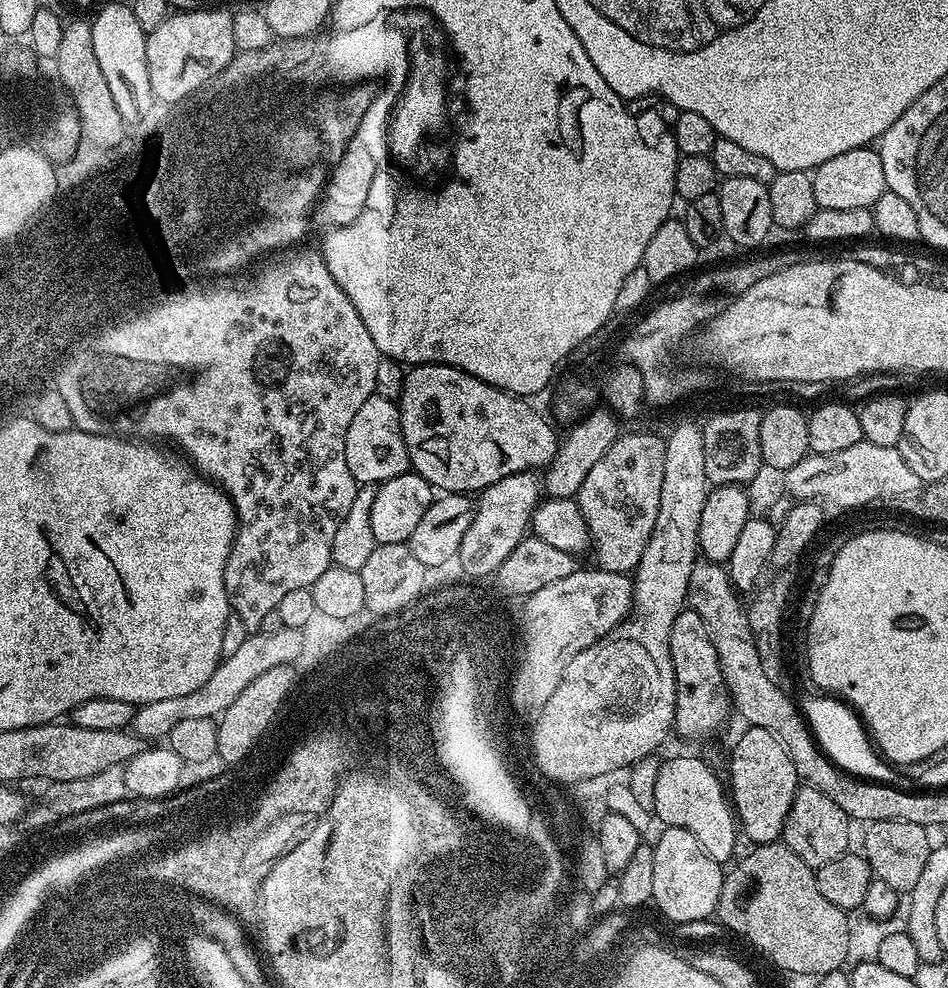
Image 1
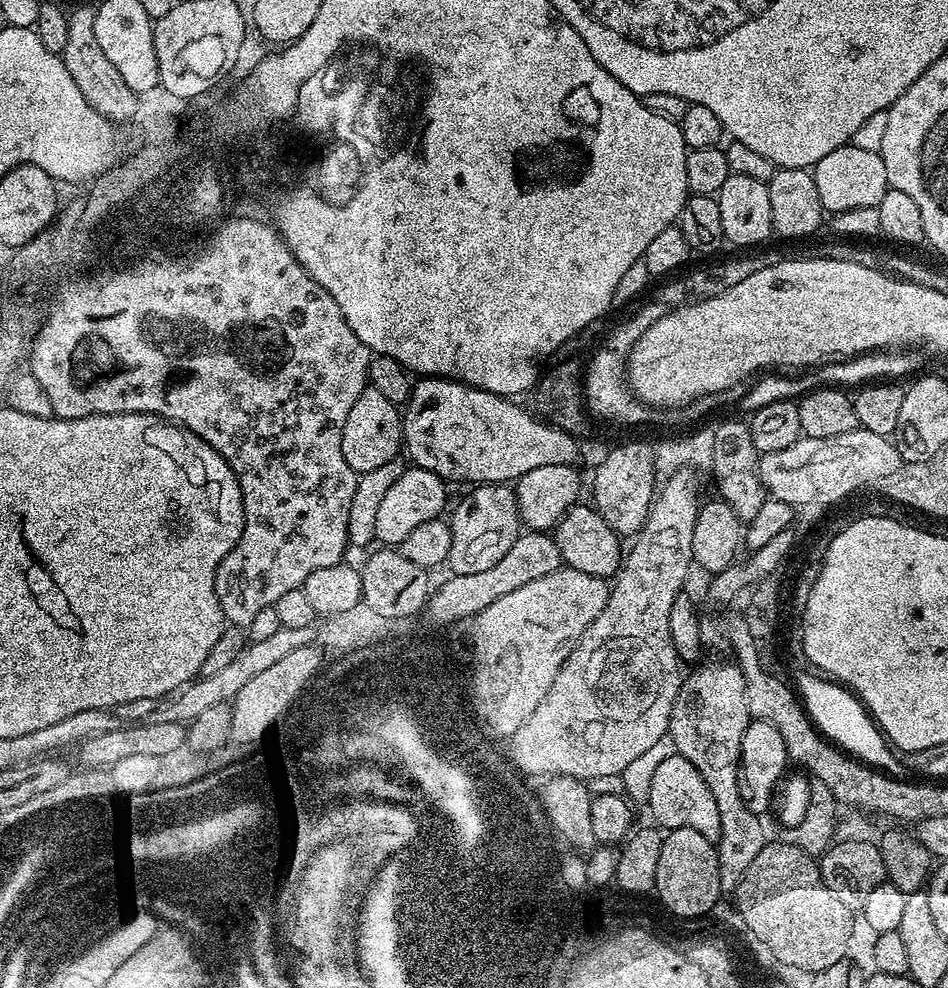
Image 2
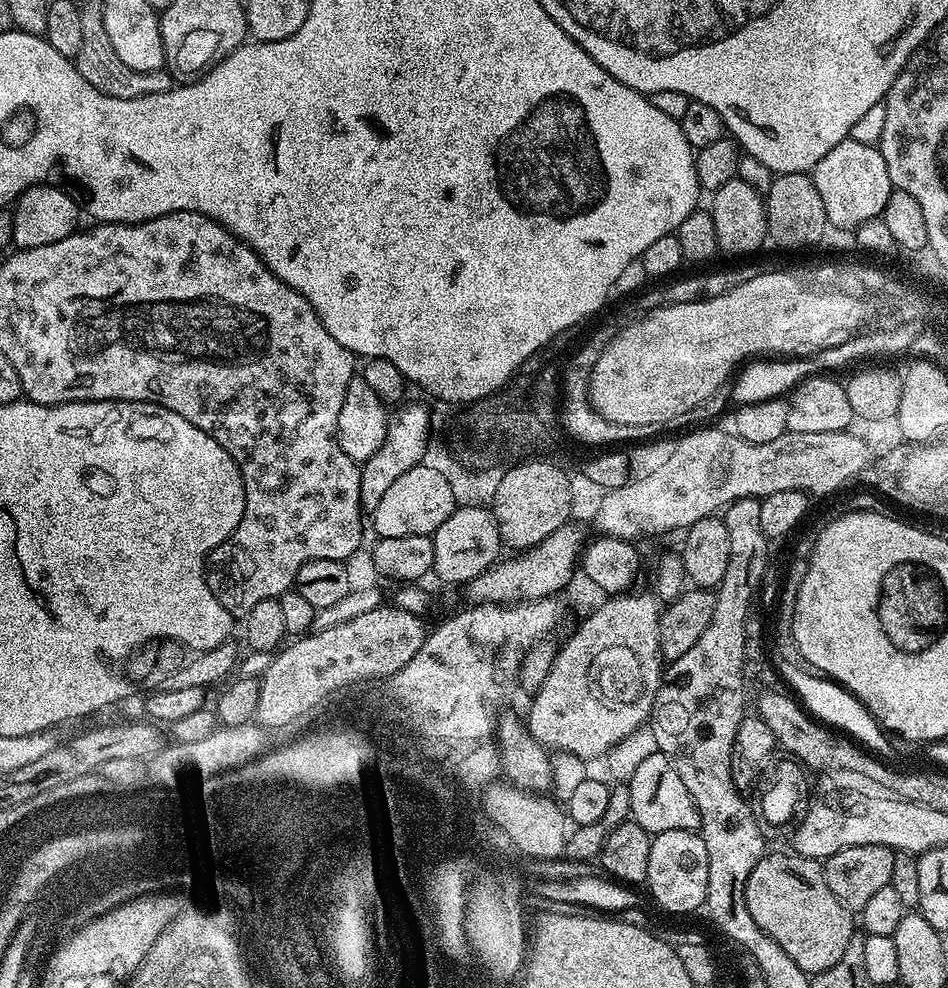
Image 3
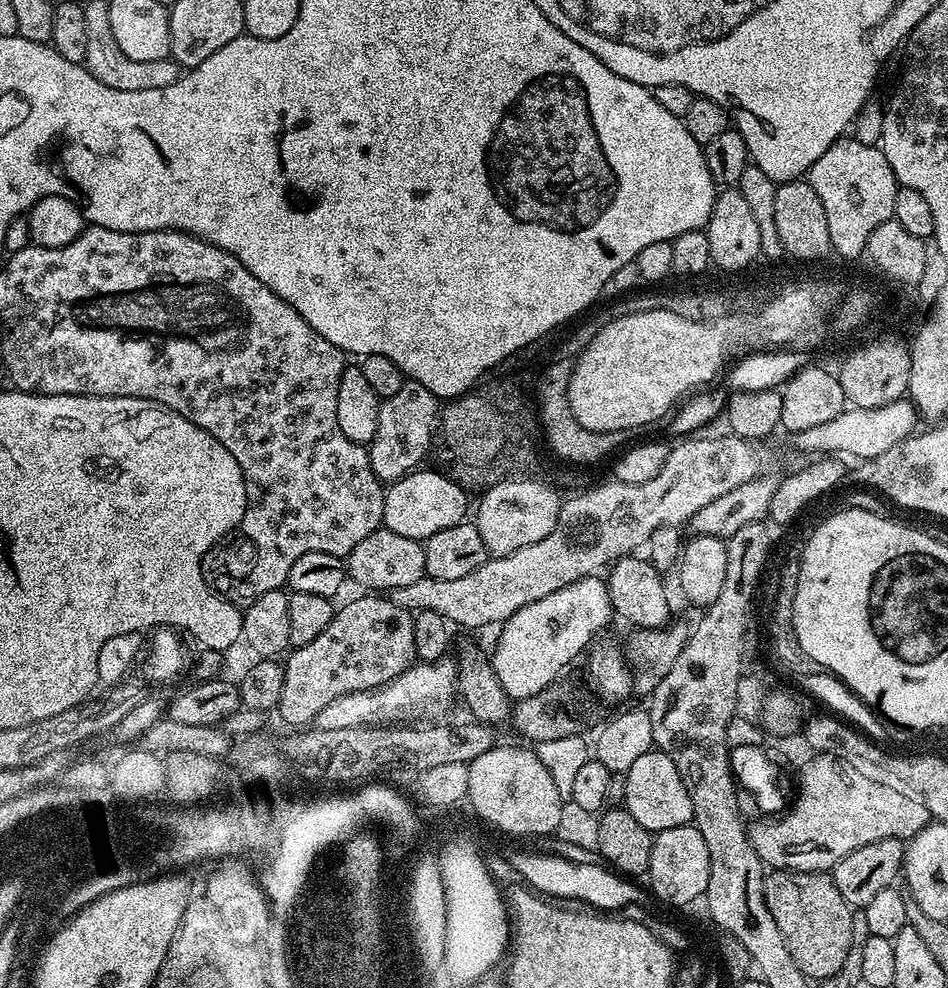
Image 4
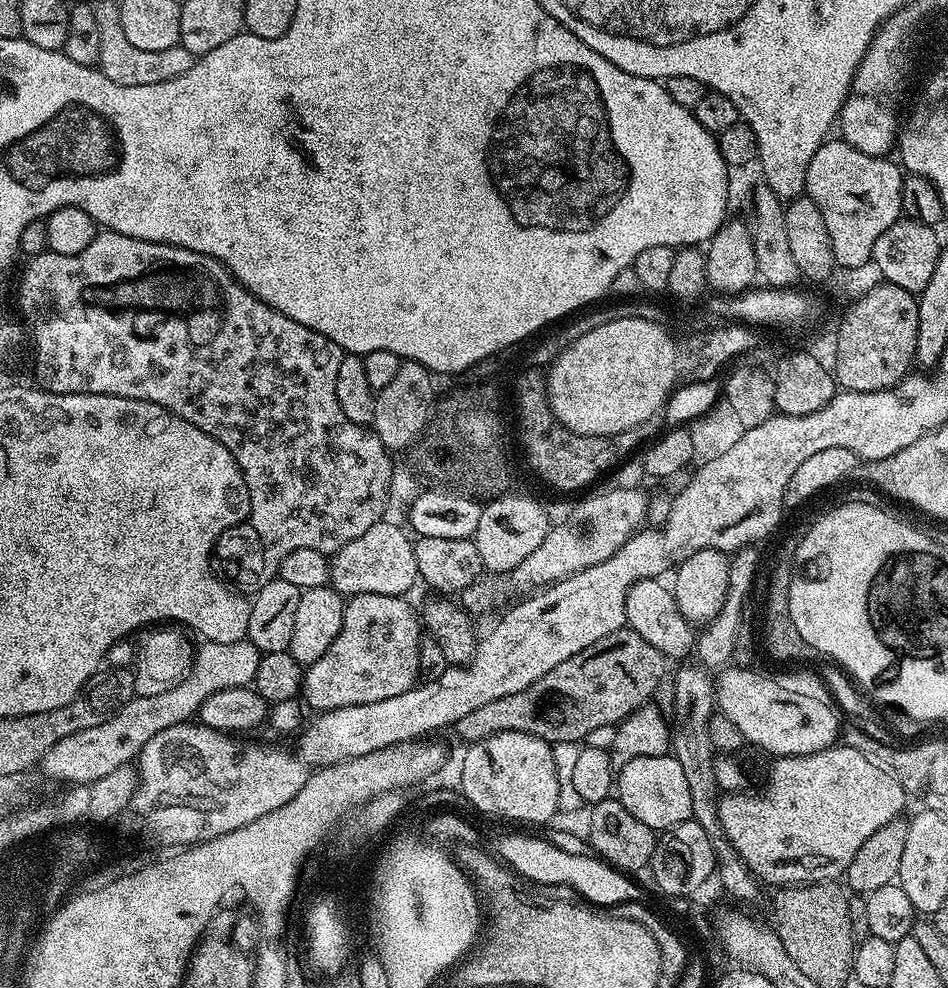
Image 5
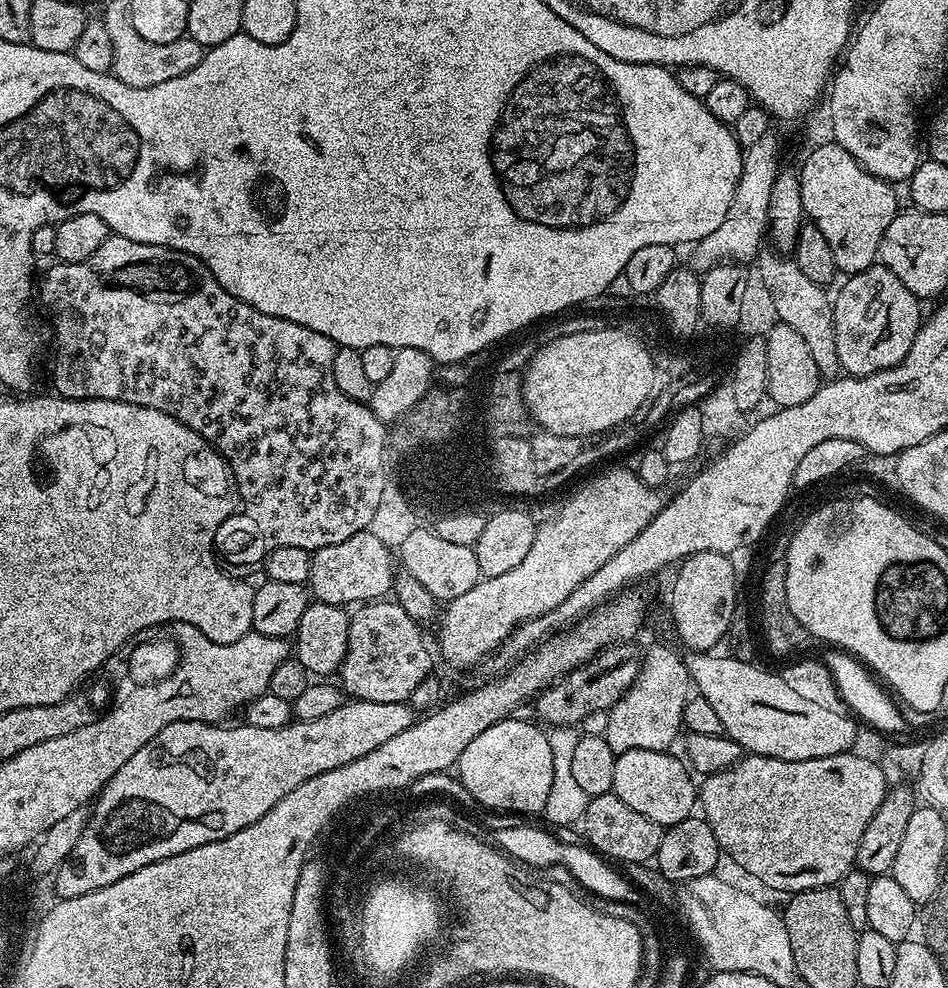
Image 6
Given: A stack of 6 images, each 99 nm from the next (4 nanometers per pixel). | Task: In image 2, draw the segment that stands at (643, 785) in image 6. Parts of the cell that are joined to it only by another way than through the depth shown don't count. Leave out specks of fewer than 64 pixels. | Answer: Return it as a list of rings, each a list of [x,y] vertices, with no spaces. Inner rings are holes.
[[[679,754],[667,756],[658,762],[658,768],[650,778],[646,807],[664,830],[693,828],[710,841],[715,842],[720,838],[720,819],[714,796],[710,794],[698,770],[694,770],[694,766],[690,766],[690,762]]]

